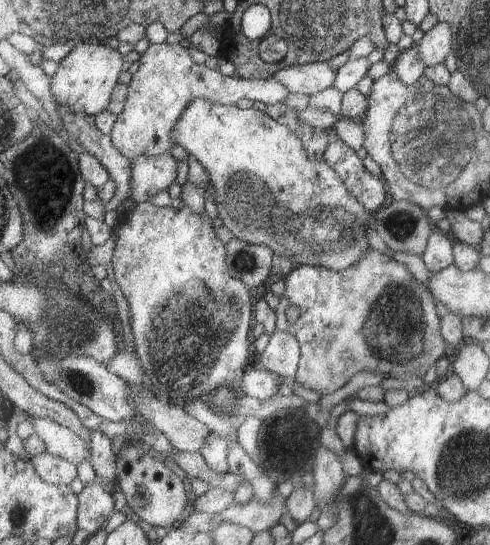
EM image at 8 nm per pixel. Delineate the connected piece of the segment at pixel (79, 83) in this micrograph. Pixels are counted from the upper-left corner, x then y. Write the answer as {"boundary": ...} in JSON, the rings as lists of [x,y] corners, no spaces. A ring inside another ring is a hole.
{"boundary":[[[92,41],[74,45],[59,62],[56,73],[51,77],[51,94],[55,103],[71,107],[73,113],[96,116],[109,107],[125,65],[123,55],[117,49],[105,46],[104,43]]]}

